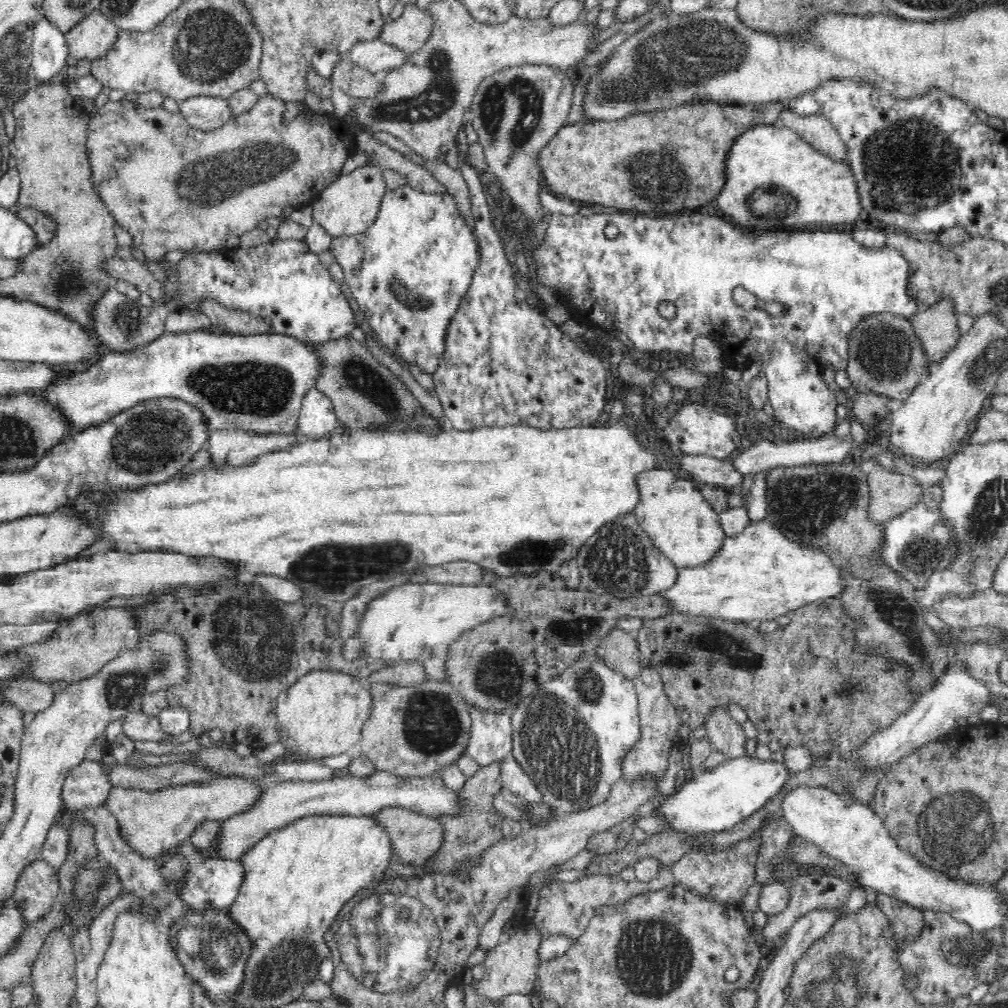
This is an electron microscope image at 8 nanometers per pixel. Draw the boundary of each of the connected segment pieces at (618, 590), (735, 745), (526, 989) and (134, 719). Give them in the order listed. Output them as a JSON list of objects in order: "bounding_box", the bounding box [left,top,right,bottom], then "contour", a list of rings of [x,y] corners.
[{"bounding_box":[576,511,677,598],"contour":[[[632,511],[603,524],[577,548],[576,558],[579,585],[606,596],[610,593],[620,598],[656,594],[660,589],[667,589],[677,575],[677,568],[654,546]]]},{"bounding_box":[705,710,747,758],"contour":[[[714,710],[705,727],[710,745],[726,758],[746,755],[747,738],[742,726],[730,716],[729,711]]]},{"bounding_box":[470,925,541,1003],"contour":[[[532,925],[517,931],[509,932],[506,937],[487,953],[484,963],[484,977],[474,983],[470,982],[472,990],[476,992],[479,1001],[499,1003],[504,996],[509,994],[528,995],[534,988],[537,978],[540,959],[537,957],[537,948],[541,941],[540,935]]]},{"bounding_box":[122,710,168,742],"contour":[[[142,710],[128,712],[122,718],[122,732],[136,742],[136,740],[160,741],[168,738],[168,734],[160,731],[160,721]]]}]

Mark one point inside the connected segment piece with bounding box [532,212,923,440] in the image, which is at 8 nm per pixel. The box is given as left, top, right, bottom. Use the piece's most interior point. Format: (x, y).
(826, 282)

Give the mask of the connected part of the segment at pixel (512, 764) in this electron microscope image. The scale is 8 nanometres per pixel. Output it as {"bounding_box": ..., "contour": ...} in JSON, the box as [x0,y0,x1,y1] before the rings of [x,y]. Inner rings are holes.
{"bounding_box":[500,755,546,803],"contour":[[[511,755],[502,760],[500,776],[502,777],[504,788],[508,792],[512,792],[512,794],[520,798],[523,802],[546,803],[536,783],[532,781],[532,778],[526,774],[526,771]]]}

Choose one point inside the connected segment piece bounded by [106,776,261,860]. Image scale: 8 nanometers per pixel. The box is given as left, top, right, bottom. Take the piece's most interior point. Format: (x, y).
(157, 822)

